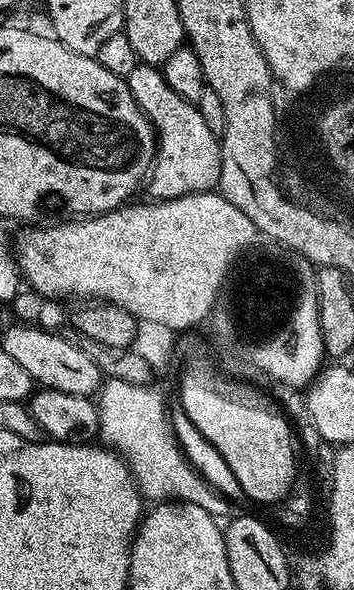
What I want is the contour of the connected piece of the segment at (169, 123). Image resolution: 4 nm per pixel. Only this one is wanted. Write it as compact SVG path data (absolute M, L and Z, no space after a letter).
M138 62L137 67L131 69L127 82L131 97L135 97L139 109L157 132L157 157L147 183L153 194L150 196L154 200L174 199L214 190L221 181L221 145L219 137L207 129L207 121L203 121L196 103L179 97L179 93L167 85L160 70L149 63Z

